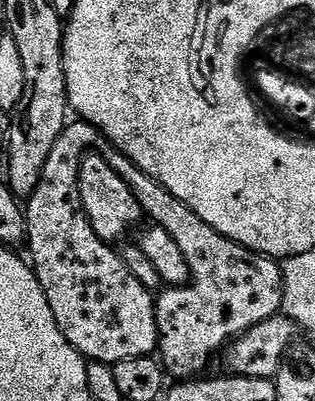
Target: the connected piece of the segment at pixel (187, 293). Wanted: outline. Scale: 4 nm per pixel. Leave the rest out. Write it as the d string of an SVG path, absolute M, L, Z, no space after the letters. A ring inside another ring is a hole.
M73 120L73 121L70 121L68 125L66 125L65 131L62 132L61 135L59 136L59 140L55 140L55 148L51 148L51 156L47 156L47 164L43 166L43 176L39 180L39 188L35 188L35 192L24 203L24 207L25 207L25 223L27 224L27 232L25 233L25 237L27 239L27 247L29 246L29 254L30 254L30 255L28 254L28 257L31 259L31 265L32 265L33 271L35 272L35 276L37 277L37 279L39 280L39 284L43 288L43 296L47 296L47 304L51 304L51 312L55 312L55 324L59 324L59 332L63 332L63 336L67 336L67 340L69 341L69 343L71 343L72 346L76 348L77 351L80 352L82 356L85 357L86 360L90 362L108 362L112 364L115 362L122 362L123 360L131 360L132 358L147 358L147 357L150 357L150 355L154 353L153 349L155 349L156 346L158 346L158 348L161 349L161 354L159 353L159 361L166 375L168 375L168 377L173 380L188 380L190 378L195 378L195 377L204 375L206 371L208 371L205 369L207 369L209 366L209 358L215 357L216 354L218 357L218 355L220 355L222 351L224 351L225 347L228 346L229 343L233 341L233 339L237 338L238 335L242 334L243 332L247 332L251 328L255 328L255 324L261 324L263 320L267 320L271 316L275 316L276 314L282 313L281 305L283 304L283 276L281 275L281 271L283 269L283 266L282 266L282 263L278 261L278 259L268 258L268 256L265 254L255 254L253 253L252 250L246 250L245 247L240 246L240 244L236 242L235 240L231 240L230 238L225 238L219 232L215 232L215 228L211 228L211 224L207 224L203 220L199 220L199 216L195 216L195 212L191 212L191 208L187 208L187 204L183 204L183 200L179 200L175 196L171 196L171 192L167 192L167 188L163 188L163 184L159 184L155 180L151 180L151 176L147 176L147 172L143 172L142 170L140 170L140 168L136 166L134 162L131 161L130 158L128 158L127 156L123 156L123 152L119 152L118 150L114 148L114 146L111 143L106 142L104 136L101 135L101 131L96 130L94 126L89 122ZM92 150L96 151L96 153L98 154L101 154L103 160L105 160L107 164L109 164L111 168L115 170L115 172L119 172L119 176L123 176L123 180L127 180L127 184L131 188L131 192L135 192L135 196L139 200L139 204L141 205L142 211L144 211L144 213L148 215L148 217L150 214L150 216L153 217L152 221L156 223L156 225L163 227L164 229L167 230L167 232L171 234L171 236L174 237L175 243L179 244L179 248L182 249L183 256L186 257L187 264L190 265L191 279L188 285L174 286L172 288L162 289L160 293L156 295L156 298L158 297L157 306L155 303L153 303L153 298L155 298L154 291L151 291L145 288L143 284L141 284L139 280L137 280L135 276L131 274L131 270L127 268L127 264L125 264L124 260L121 259L120 253L118 253L118 251L114 249L114 247L110 245L110 243L105 242L103 239L100 239L99 236L95 234L95 231L93 228L91 228L91 223L87 218L87 212L85 212L84 209L81 207L80 194L79 194L80 162L81 162L81 158L84 157L84 155L87 152L92 151Z

